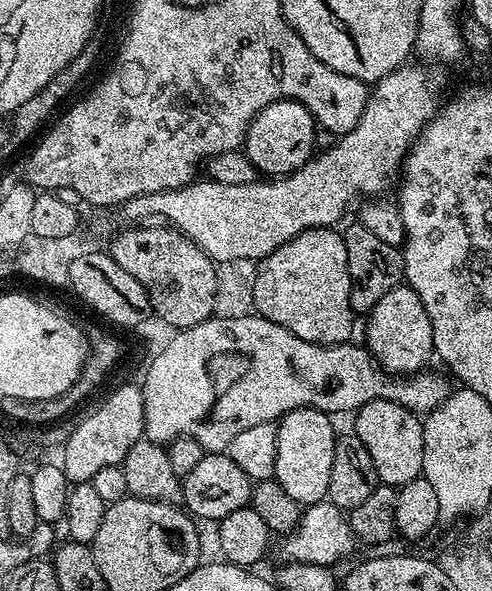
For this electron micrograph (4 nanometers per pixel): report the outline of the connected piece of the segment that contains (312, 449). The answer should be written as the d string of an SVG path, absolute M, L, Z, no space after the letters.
M295 409L281 416L277 425L277 446L275 447L275 471L273 476L302 507L318 505L329 495L331 483L331 462L335 459L335 443L338 430L333 430L334 418L318 409Z

